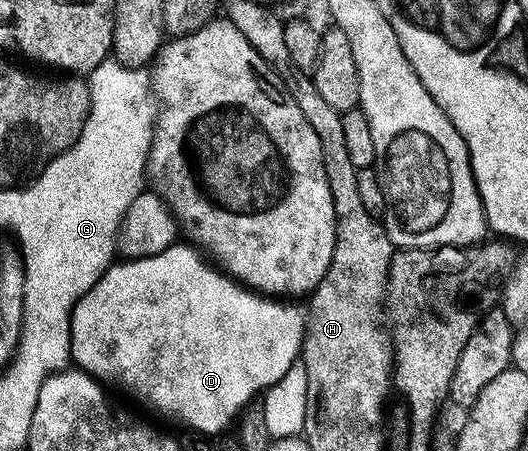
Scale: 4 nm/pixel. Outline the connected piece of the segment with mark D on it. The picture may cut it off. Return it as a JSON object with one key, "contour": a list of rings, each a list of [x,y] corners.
{"contour":[[[188,243],[183,244],[173,244],[170,252],[159,259],[134,257],[117,260],[109,265],[108,270],[101,273],[100,278],[96,280],[96,285],[90,287],[90,291],[86,291],[86,295],[82,295],[82,299],[73,309],[71,360],[74,362],[75,368],[84,370],[85,373],[95,377],[105,386],[121,385],[122,388],[129,389],[136,397],[144,396],[164,417],[177,417],[182,424],[189,425],[190,428],[197,429],[200,433],[220,433],[231,421],[233,424],[237,420],[238,414],[249,404],[247,401],[256,392],[259,394],[278,384],[282,375],[286,375],[286,371],[290,371],[293,361],[301,356],[306,313],[301,306],[300,309],[296,306],[299,304],[258,293],[255,289],[248,288],[247,285],[241,285],[240,282],[228,276],[223,269],[213,264],[199,248]]]}

